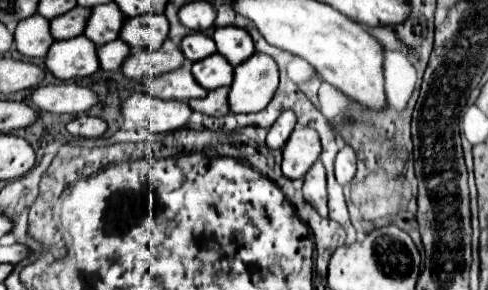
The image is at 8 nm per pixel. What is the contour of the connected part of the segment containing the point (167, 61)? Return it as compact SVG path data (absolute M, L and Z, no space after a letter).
M165 40L159 50L133 50L121 66L121 74L125 78L141 80L145 76L159 76L179 68L185 62L181 50L171 40Z

